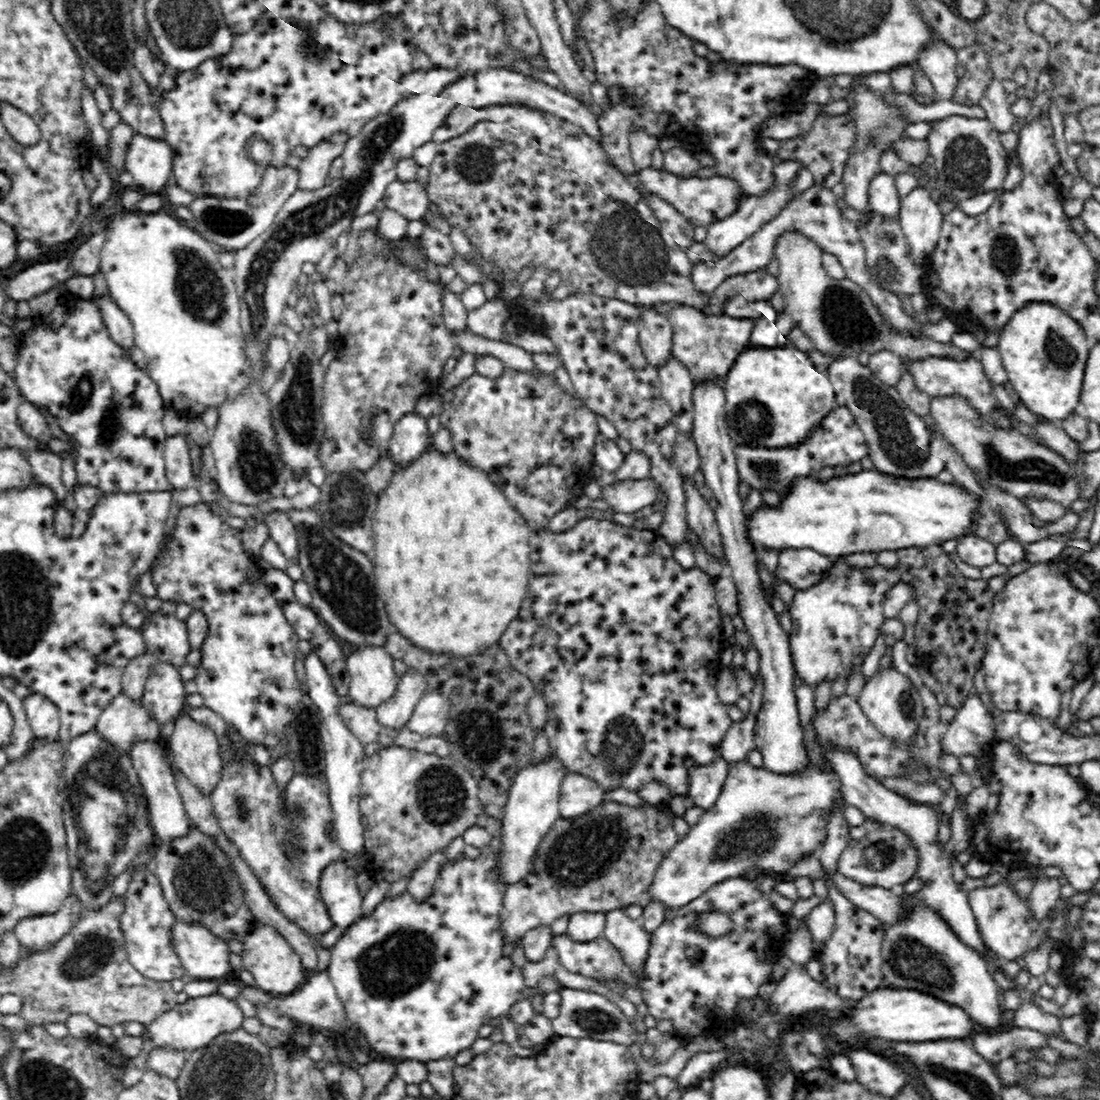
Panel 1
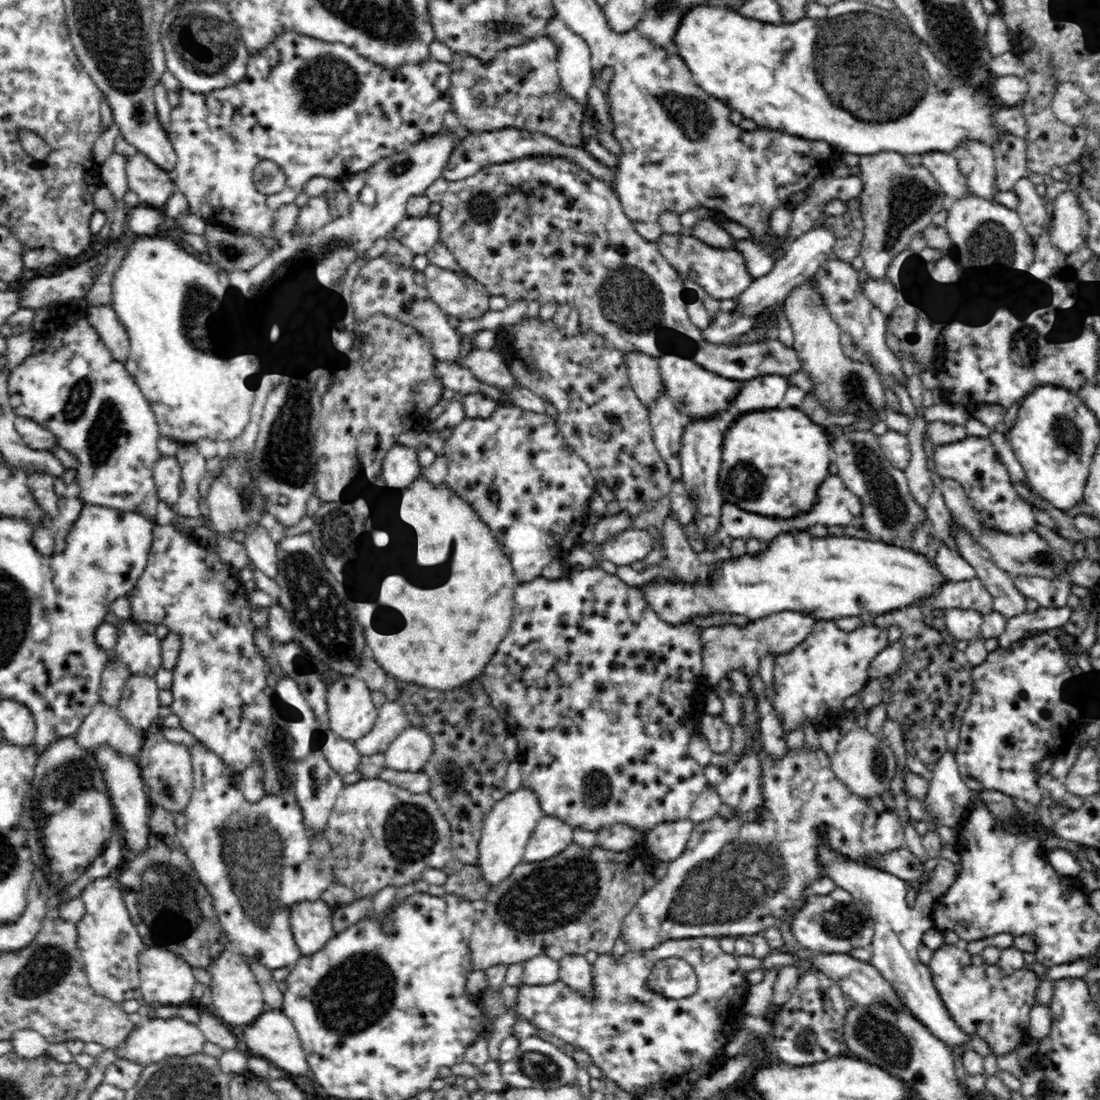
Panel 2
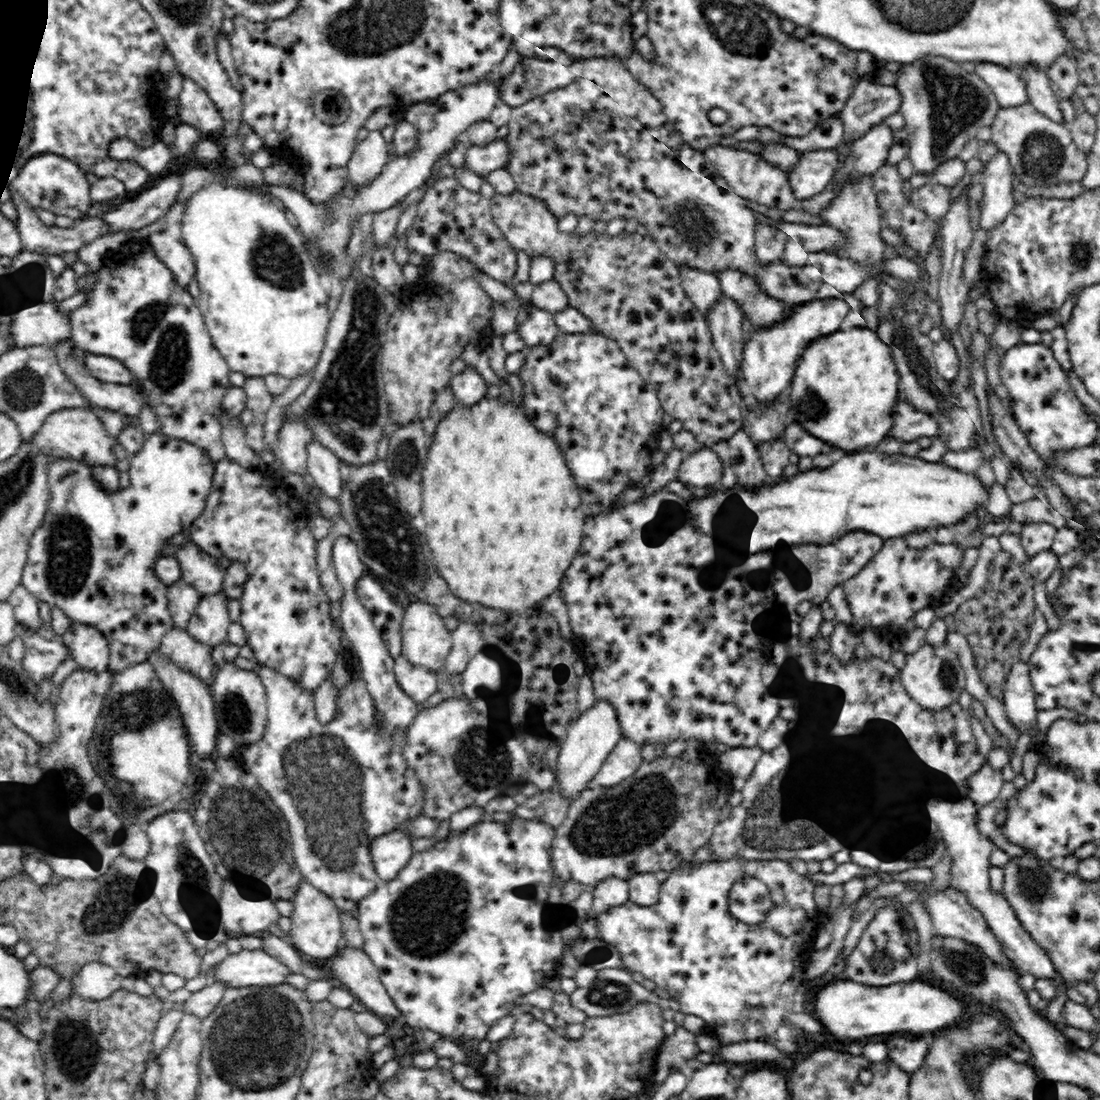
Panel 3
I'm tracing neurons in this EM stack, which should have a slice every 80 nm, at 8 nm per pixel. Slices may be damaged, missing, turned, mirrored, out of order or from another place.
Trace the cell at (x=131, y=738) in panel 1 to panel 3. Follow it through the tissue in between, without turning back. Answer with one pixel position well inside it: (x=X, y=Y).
(x=178, y=646)

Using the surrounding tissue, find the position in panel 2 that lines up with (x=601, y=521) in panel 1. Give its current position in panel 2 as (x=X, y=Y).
(x=586, y=572)

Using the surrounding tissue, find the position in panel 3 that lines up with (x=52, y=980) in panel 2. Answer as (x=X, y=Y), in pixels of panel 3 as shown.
(x=127, y=916)

